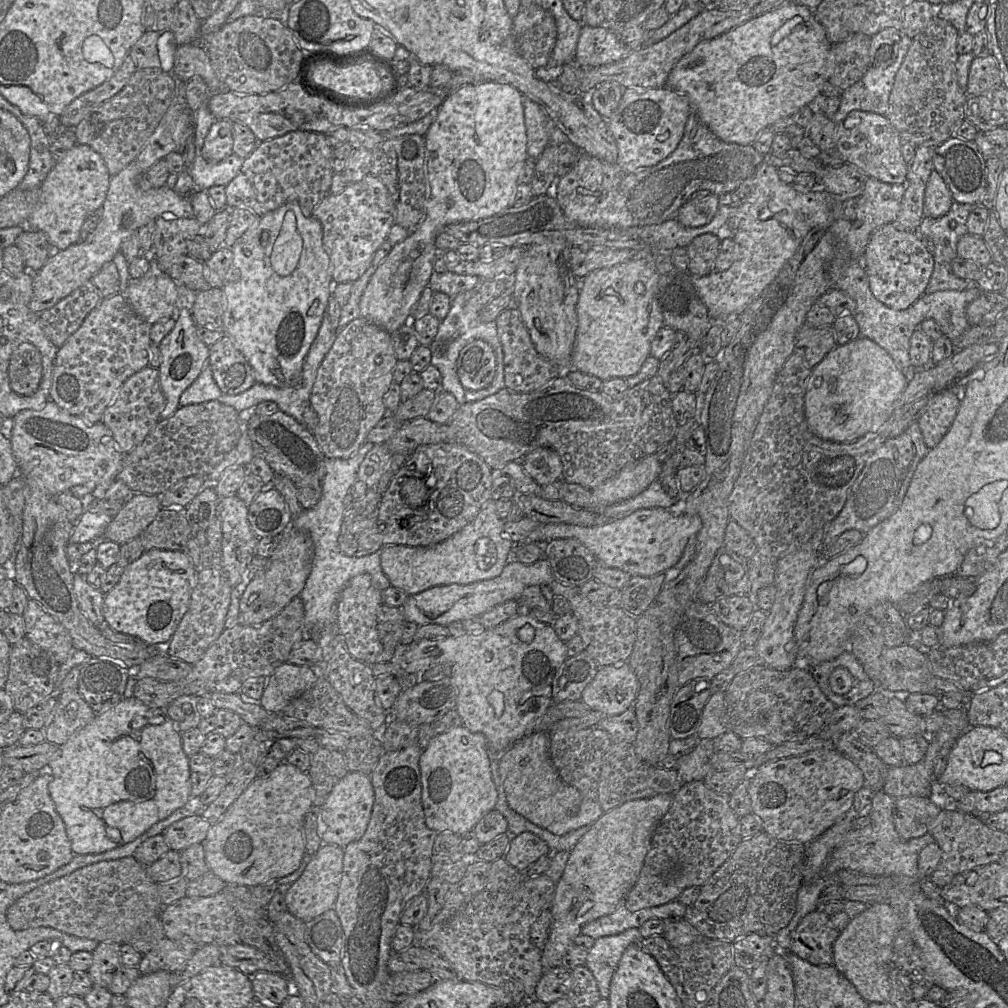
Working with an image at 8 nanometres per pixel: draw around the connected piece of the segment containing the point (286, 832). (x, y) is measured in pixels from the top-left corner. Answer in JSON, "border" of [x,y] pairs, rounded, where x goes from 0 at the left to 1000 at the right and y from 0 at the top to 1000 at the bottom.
{"border":[[[284,755],[278,756],[266,770],[252,773],[221,810],[207,821],[200,836],[208,864],[225,877],[246,880],[274,875],[291,866],[304,848],[302,819],[310,799],[311,781],[306,767]]]}

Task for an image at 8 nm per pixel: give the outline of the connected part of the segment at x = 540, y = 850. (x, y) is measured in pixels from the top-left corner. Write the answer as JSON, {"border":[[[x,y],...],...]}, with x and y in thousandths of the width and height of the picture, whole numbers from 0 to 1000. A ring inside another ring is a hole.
{"border":[[[521,824],[508,830],[500,851],[514,864],[521,865],[525,859],[545,845],[546,840],[541,834],[530,826]]]}

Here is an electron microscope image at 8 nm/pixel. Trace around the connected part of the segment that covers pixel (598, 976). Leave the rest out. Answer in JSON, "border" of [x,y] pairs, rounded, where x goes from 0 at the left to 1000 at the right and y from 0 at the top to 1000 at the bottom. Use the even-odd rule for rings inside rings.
{"border":[[[625,921],[607,929],[590,932],[580,958],[589,967],[596,990],[603,990],[607,969],[621,940],[636,934],[634,921]]]}

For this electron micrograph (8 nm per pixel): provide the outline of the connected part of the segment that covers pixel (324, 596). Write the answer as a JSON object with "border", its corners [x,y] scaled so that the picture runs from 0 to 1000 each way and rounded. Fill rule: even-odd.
{"border":[[[362,438],[346,454],[323,454],[323,470],[318,478],[319,491],[316,498],[290,515],[289,524],[304,529],[311,539],[311,556],[308,569],[302,583],[297,589],[302,600],[302,617],[304,630],[309,623],[328,623],[333,620],[334,598],[337,588],[347,574],[355,569],[365,569],[370,580],[377,586],[388,581],[386,574],[378,563],[380,544],[373,548],[350,553],[339,549],[335,539],[340,511],[341,495],[348,482],[355,475],[355,466],[363,450],[371,443],[371,439]]]}

